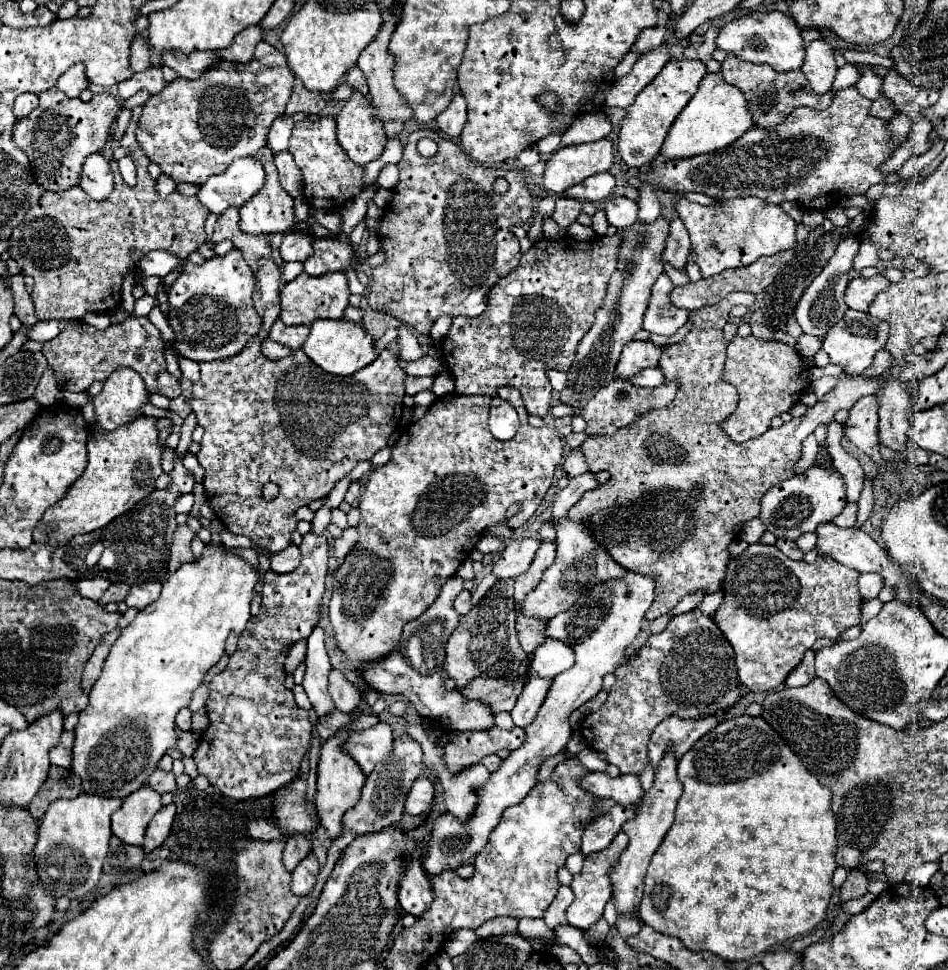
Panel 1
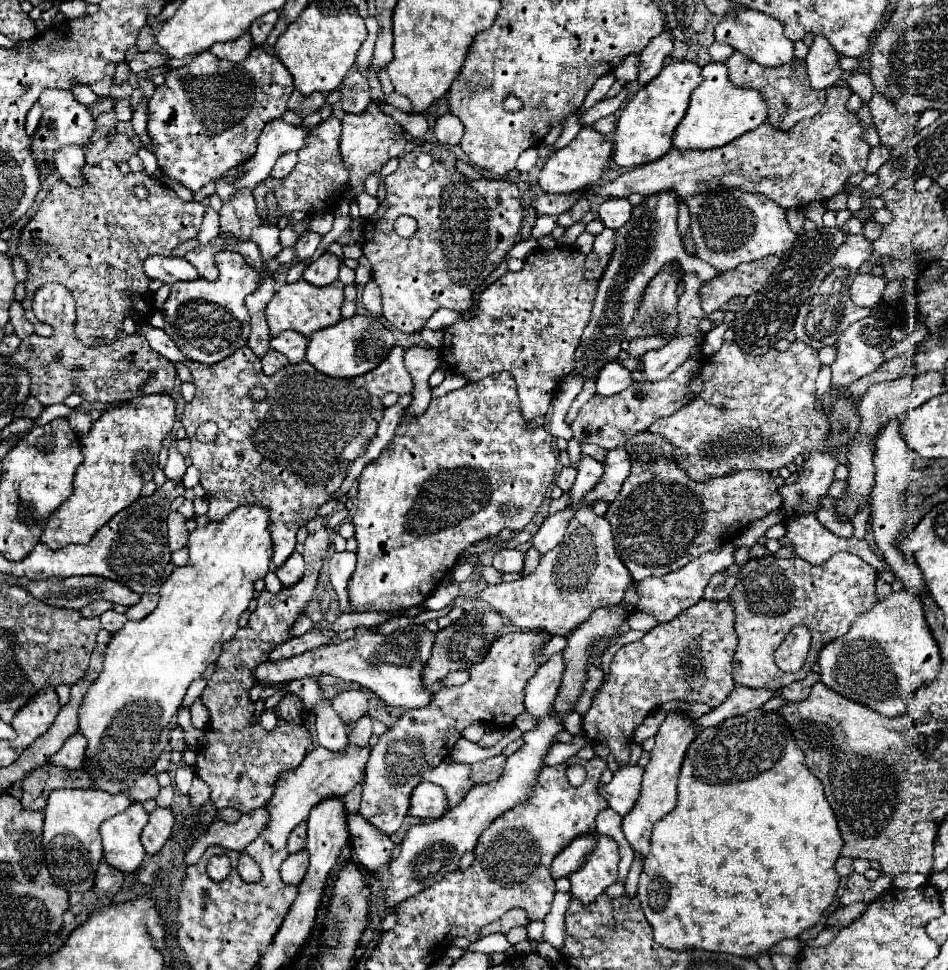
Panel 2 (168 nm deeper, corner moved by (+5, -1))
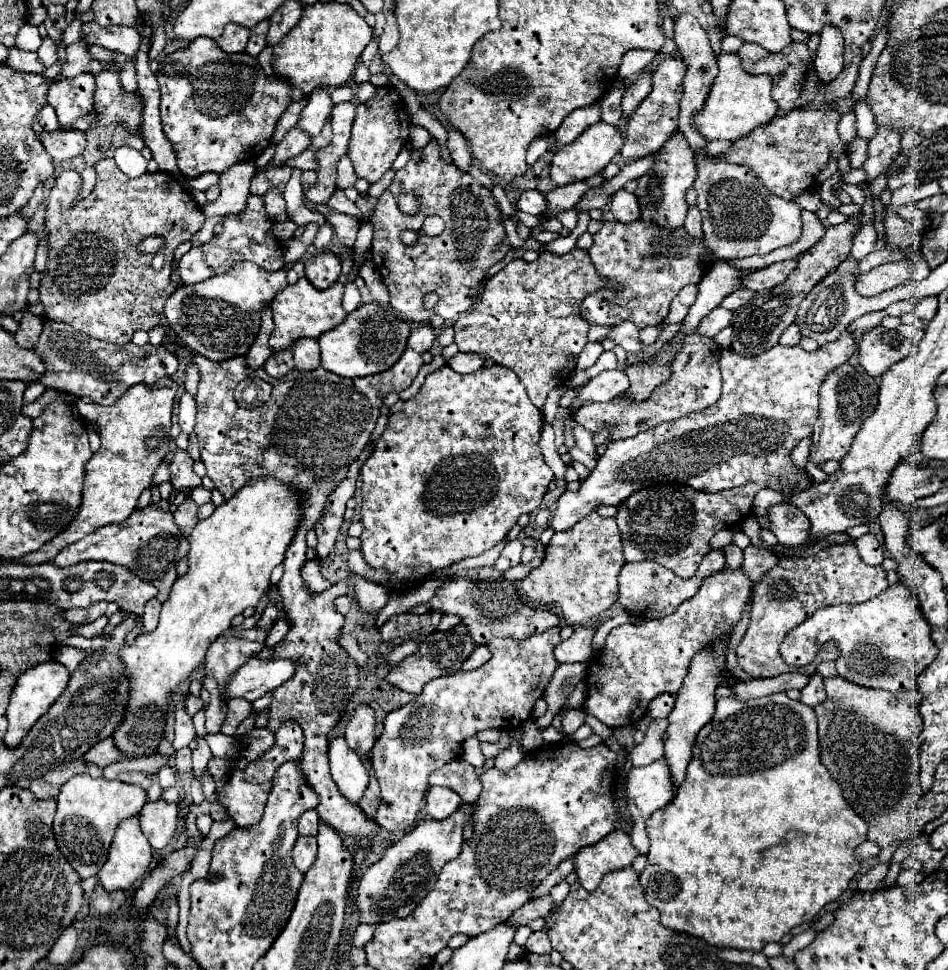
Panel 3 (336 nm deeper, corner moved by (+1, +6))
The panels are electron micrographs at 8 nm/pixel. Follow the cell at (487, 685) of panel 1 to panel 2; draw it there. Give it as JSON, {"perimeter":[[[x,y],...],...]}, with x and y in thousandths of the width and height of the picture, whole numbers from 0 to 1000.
{"perimeter":[[[556,649],[526,656],[524,662],[518,664],[509,682],[497,689],[497,697],[488,707],[459,709],[450,728],[429,732],[391,773],[385,790],[383,825],[379,837],[402,858],[417,860],[431,837],[431,823],[436,812],[444,806],[444,798],[461,792],[463,786],[476,777],[493,748],[499,744],[512,744],[522,746],[524,751],[537,751],[541,748],[543,740],[554,734],[554,707],[569,689],[564,674],[579,660],[581,654]]]}

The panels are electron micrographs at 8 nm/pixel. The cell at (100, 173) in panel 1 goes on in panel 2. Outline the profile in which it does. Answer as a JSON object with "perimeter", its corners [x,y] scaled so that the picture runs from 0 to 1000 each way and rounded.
{"perimeter":[[[64,151],[62,155],[58,155],[58,159],[54,161],[58,175],[66,181],[69,188],[73,188],[75,192],[85,192],[85,171],[90,169],[90,159],[85,151]]]}

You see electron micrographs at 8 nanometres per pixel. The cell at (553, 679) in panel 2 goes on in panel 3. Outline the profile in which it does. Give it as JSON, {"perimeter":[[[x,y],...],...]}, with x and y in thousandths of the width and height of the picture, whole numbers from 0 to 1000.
{"perimeter":[[[619,642],[607,648],[607,653],[598,659],[592,661],[585,667],[585,679],[588,684],[609,684],[609,681],[621,681],[623,679],[623,659],[628,653],[628,644]]]}

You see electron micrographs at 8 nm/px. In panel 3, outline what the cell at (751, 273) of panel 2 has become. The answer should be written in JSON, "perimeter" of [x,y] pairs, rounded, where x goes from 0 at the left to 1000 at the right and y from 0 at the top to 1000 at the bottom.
{"perimeter":[[[824,269],[824,271],[815,271],[811,275],[805,277],[796,277],[790,284],[784,284],[780,288],[782,298],[790,298],[790,300],[805,300],[805,298],[813,298],[822,292],[826,292],[830,288],[830,284],[841,275],[841,269]]]}

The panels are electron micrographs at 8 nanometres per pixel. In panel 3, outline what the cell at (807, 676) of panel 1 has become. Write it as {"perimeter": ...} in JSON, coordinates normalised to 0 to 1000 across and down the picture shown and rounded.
{"perimeter":[[[860,694],[853,700],[851,708],[845,710],[845,721],[843,723],[849,725],[849,727],[853,727],[853,729],[860,729],[862,725],[870,723],[870,706],[868,706],[868,698],[864,694]]]}

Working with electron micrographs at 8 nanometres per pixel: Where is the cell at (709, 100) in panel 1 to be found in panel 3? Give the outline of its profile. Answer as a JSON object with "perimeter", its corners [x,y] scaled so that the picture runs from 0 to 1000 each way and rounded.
{"perimeter":[[[761,55],[756,59],[756,81],[752,84],[752,90],[742,106],[739,114],[731,116],[731,133],[739,137],[746,145],[754,143],[767,143],[777,145],[780,141],[786,141],[796,131],[809,127],[815,123],[822,114],[820,106],[813,100],[813,79],[811,77],[790,77],[782,71],[782,61],[775,55]]]}

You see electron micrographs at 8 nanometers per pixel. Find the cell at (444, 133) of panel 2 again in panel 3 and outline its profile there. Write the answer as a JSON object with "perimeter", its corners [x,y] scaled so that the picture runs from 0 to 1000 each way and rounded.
{"perimeter":[[[474,133],[474,137],[472,137],[472,154],[474,154],[474,158],[476,158],[482,172],[491,174],[491,172],[497,170],[495,147],[482,133]]]}

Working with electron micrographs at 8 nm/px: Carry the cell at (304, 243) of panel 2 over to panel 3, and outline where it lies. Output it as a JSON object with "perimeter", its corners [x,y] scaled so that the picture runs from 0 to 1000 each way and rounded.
{"perimeter":[[[341,230],[336,234],[336,238],[334,238],[334,242],[332,242],[332,248],[330,248],[330,253],[334,255],[334,259],[341,259],[347,253],[349,244],[351,244],[351,234],[347,230]]]}

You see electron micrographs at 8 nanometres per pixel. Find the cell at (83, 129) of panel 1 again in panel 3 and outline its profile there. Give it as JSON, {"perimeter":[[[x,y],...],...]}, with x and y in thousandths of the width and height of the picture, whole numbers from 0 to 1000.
{"perimeter":[[[83,77],[77,81],[62,81],[52,88],[50,106],[56,108],[64,133],[75,133],[77,127],[98,114],[100,79]]]}

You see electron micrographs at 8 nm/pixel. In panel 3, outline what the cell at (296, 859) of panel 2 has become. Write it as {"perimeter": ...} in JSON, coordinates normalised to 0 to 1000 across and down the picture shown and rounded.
{"perimeter":[[[315,863],[309,873],[309,890],[315,898],[324,898],[334,881],[334,865],[332,863]]]}

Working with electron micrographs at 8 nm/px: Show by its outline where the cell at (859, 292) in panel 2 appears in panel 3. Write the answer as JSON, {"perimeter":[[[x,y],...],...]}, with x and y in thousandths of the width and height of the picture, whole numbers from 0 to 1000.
{"perimeter":[[[957,269],[934,271],[934,273],[927,273],[910,284],[906,284],[902,290],[902,298],[910,306],[921,306],[936,298],[953,294],[955,290],[961,288],[961,284],[963,284],[963,277]]]}

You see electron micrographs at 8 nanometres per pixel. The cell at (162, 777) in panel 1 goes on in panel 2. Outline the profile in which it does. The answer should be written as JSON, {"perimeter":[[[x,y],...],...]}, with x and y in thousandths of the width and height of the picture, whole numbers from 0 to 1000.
{"perimeter":[[[151,798],[151,802],[147,802],[138,812],[136,812],[136,821],[142,827],[153,827],[157,823],[166,823],[168,819],[168,808],[164,798]]]}

